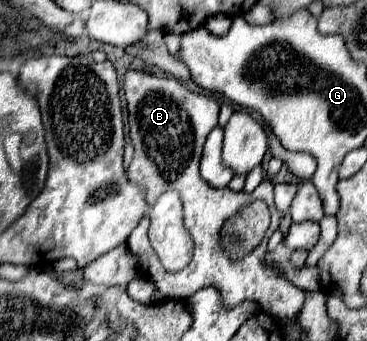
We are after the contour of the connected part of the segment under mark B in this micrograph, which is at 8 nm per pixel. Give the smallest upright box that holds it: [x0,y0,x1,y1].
[123,69,305,323]

